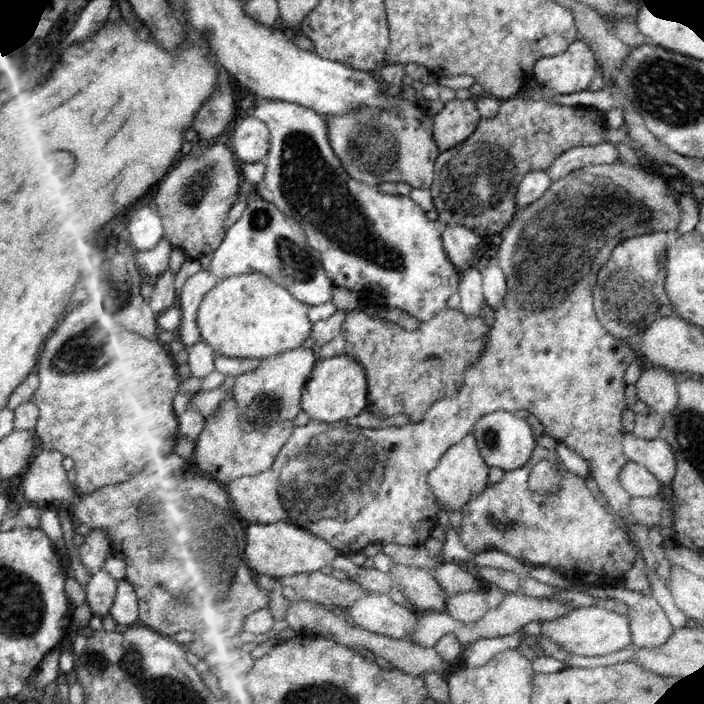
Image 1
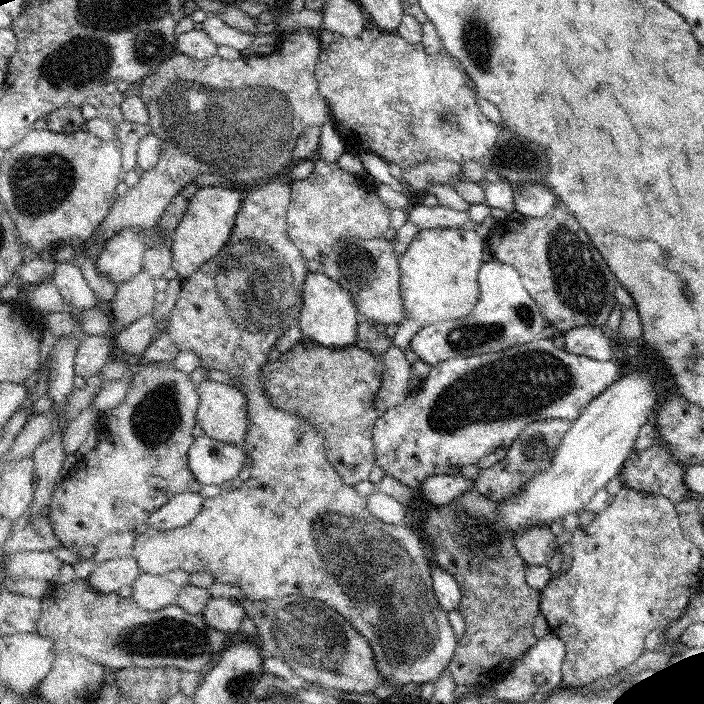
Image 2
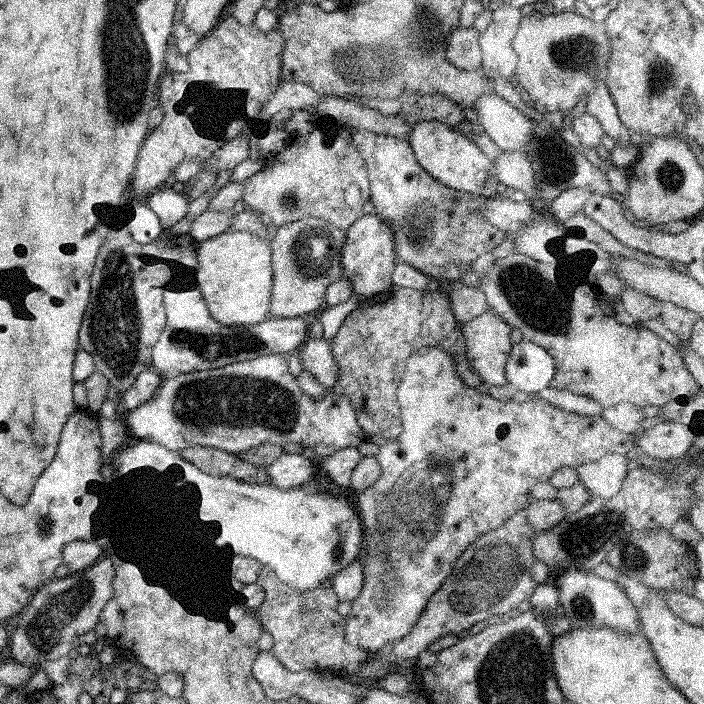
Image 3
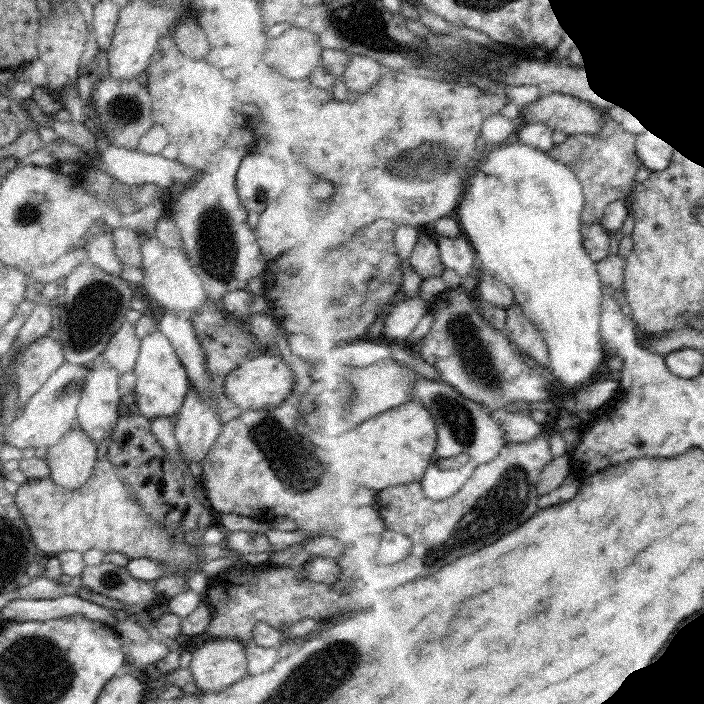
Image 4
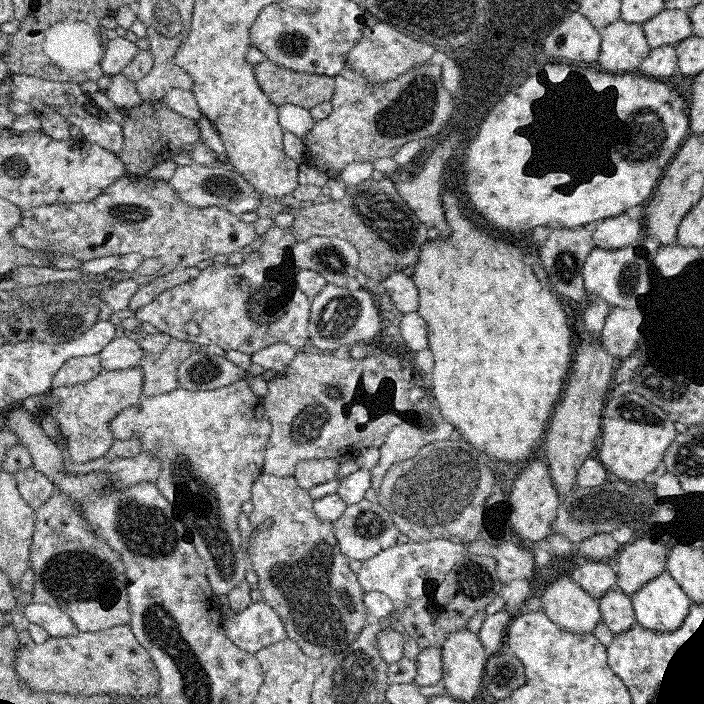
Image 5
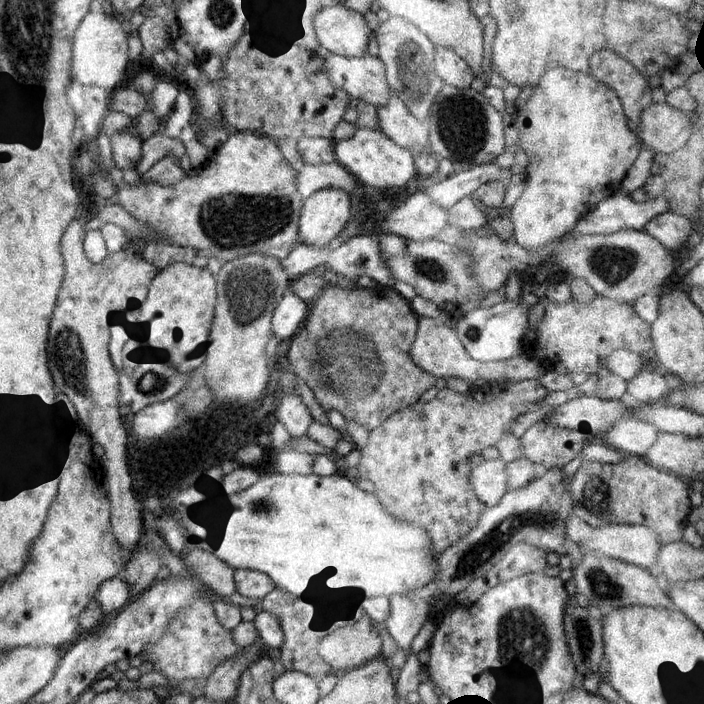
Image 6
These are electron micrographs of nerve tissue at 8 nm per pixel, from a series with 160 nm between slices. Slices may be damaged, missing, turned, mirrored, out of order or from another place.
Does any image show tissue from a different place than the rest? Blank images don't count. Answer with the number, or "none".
5

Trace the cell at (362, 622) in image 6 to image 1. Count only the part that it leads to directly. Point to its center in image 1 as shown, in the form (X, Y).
(550, 354)

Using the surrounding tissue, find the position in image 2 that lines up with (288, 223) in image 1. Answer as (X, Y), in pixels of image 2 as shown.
(504, 344)

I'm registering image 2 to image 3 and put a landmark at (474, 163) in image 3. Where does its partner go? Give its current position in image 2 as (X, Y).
(187, 249)

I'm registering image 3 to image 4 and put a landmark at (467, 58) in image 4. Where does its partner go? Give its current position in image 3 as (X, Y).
(465, 598)

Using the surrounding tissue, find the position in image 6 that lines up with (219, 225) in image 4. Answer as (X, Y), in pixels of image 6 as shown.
(479, 284)

